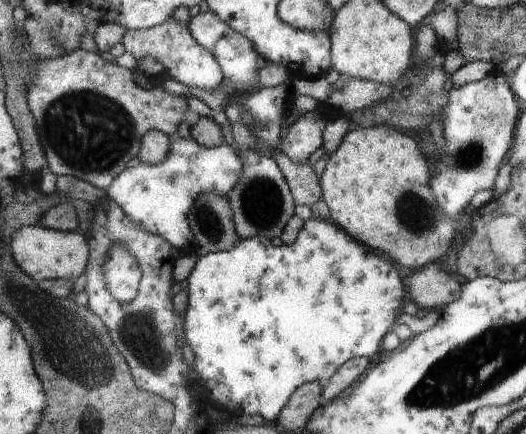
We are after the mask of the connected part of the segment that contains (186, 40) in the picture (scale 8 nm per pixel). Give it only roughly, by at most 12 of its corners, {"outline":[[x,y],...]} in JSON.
{"outline":[[170,18],[128,30],[136,61],[151,55],[167,76],[203,90],[218,87],[221,63],[189,26]]}

